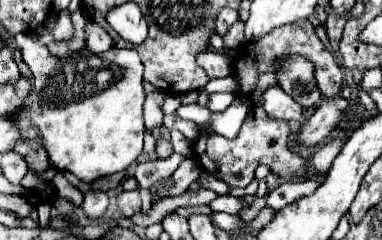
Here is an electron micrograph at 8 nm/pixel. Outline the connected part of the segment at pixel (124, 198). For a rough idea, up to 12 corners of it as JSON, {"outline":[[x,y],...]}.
{"outline":[[139,191],[117,195],[121,217],[133,217],[141,211]]}

